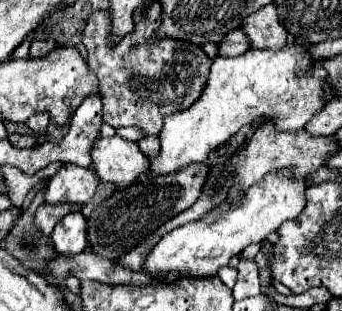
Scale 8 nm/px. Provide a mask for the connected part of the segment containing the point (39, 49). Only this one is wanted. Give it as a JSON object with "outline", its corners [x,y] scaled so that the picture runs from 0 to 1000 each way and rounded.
{"outline":[[[102,129],[91,141],[91,180],[132,180],[161,154],[161,129]]]}

